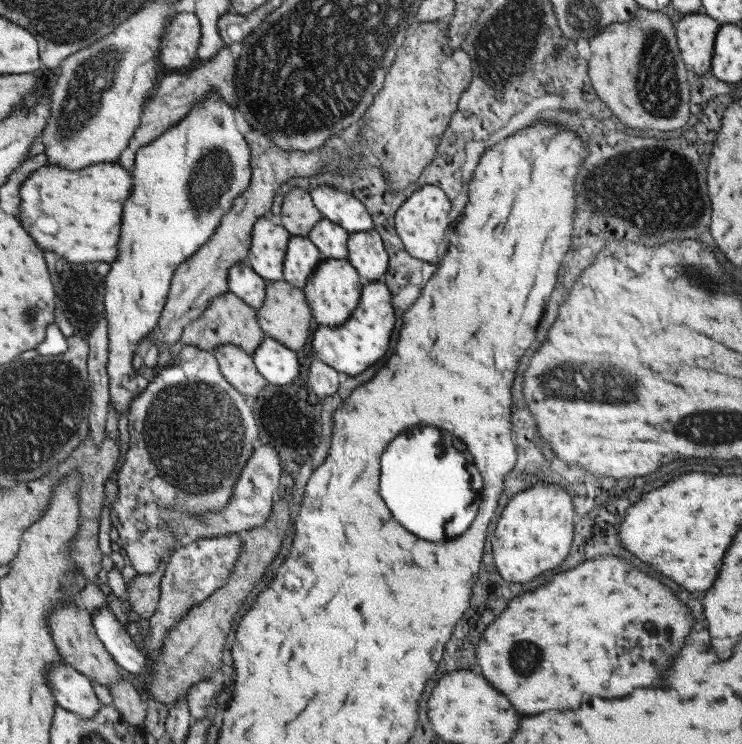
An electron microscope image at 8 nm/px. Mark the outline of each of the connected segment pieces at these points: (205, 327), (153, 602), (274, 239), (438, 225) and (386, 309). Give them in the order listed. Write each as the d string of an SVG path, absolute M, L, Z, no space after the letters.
M226 292L214 298L212 305L186 327L179 342L182 345L197 346L208 352L216 346L236 345L252 355L266 336L257 322L257 310L245 304L233 292Z
M163 559L156 572L149 575L138 574L132 583L126 586L126 603L134 617L150 620L160 600L160 582L167 562Z
M268 216L258 218L246 264L267 282L283 280L284 256L290 237L288 230L274 224Z
M430 183L416 189L410 198L406 199L396 211L395 229L404 248L414 258L424 262L440 262L440 254L444 254L447 244L447 235L451 231L452 223L448 218L448 212L452 208L448 195L438 185Z
M364 282L360 303L342 326L318 326L311 337L315 358L325 362L345 379L362 374L372 364L382 360L390 350L390 338L396 326L396 310L392 307L392 292L383 282Z

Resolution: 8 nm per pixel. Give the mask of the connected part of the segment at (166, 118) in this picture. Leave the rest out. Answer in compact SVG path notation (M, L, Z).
M225 46L214 58L206 61L200 68L187 72L175 71L162 78L160 83L156 84L152 94L146 98L142 118L140 118L140 126L134 130L132 138L128 140L126 150L120 154L116 163L124 168L132 169L137 150L150 144L164 130L176 126L176 122L180 122L184 118L184 114L188 114L195 107L192 105L200 105L204 98L208 98L210 92L220 94L224 98L224 103L235 108L237 100L234 78L236 78L236 54L234 54L233 46Z

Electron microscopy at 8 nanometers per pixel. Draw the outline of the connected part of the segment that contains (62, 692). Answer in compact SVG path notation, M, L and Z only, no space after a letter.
M63 661L48 670L46 679L57 706L78 714L84 720L92 720L98 714L101 702L86 675Z

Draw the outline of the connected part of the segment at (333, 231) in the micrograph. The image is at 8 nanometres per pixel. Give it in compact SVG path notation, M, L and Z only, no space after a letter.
M322 218L309 232L309 239L325 259L348 259L349 232L338 223Z

